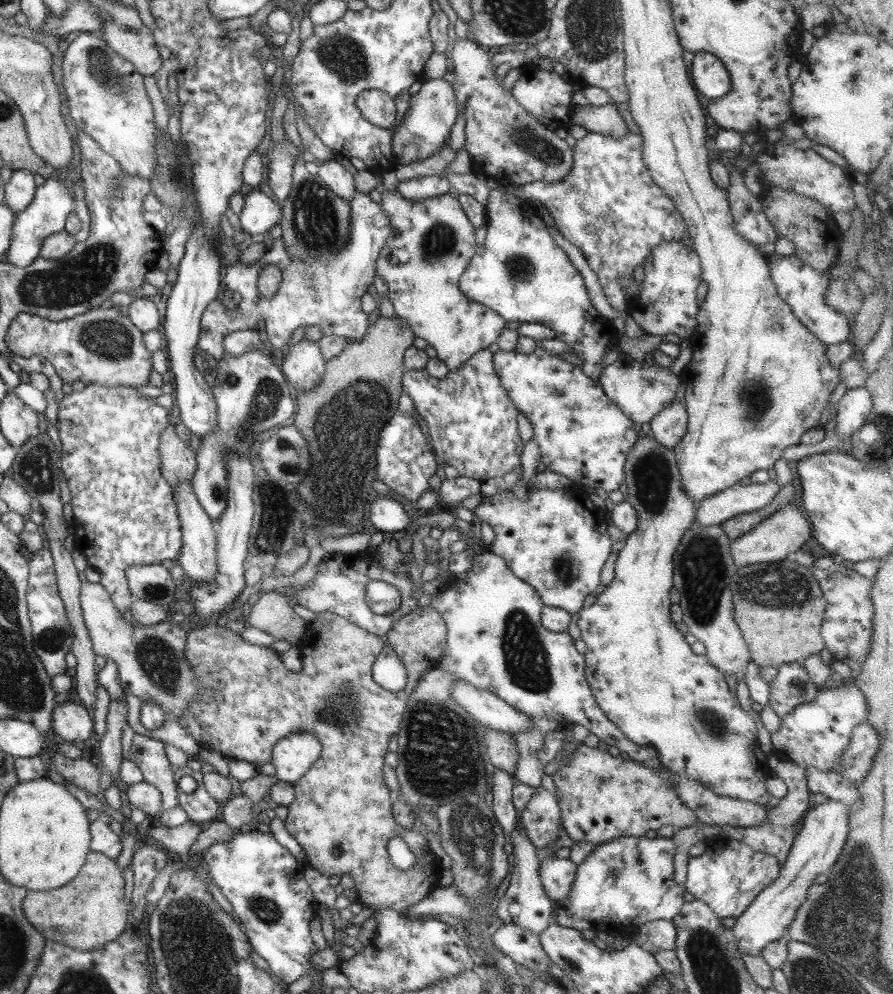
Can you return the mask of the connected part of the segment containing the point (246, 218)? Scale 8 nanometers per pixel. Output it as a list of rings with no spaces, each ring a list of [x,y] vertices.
[[[244,189],[242,209],[232,219],[244,233],[264,235],[273,225],[278,224],[280,204],[258,189]]]

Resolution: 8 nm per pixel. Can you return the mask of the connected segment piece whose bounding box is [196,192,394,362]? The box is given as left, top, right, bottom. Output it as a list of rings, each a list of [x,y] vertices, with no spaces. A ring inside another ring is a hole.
[[[355,193],[348,201],[350,206],[350,229],[347,245],[337,253],[327,254],[319,258],[308,258],[298,262],[287,257],[287,249],[280,239],[272,241],[271,249],[253,265],[235,262],[225,269],[223,282],[225,288],[236,292],[240,301],[235,311],[220,305],[219,301],[209,303],[201,313],[199,334],[196,348],[203,350],[214,358],[215,362],[224,355],[222,340],[233,331],[255,328],[258,320],[263,320],[268,341],[275,350],[275,356],[283,346],[289,345],[289,336],[299,326],[318,326],[323,335],[361,338],[366,331],[369,320],[362,311],[360,296],[371,290],[376,269],[376,258],[387,238],[394,232],[387,214],[379,203],[372,201],[368,195]],[[267,264],[277,266],[281,273],[281,281],[271,298],[257,293],[257,273]]]

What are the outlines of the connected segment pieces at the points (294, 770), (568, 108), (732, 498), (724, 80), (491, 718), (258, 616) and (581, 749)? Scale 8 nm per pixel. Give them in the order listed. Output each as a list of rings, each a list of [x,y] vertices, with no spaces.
[[[291,734],[279,739],[271,747],[270,763],[275,767],[275,778],[294,783],[320,757],[321,743],[311,734]]]
[[[542,69],[533,70],[529,74],[522,73],[514,82],[512,95],[514,100],[539,123],[543,124],[546,130],[555,131],[558,128],[568,128],[570,126],[571,114],[574,104],[571,102],[571,81],[566,81],[557,73],[544,71]]]
[[[773,479],[763,484],[734,484],[700,500],[694,512],[694,519],[703,526],[719,525],[732,516],[767,506],[777,494],[779,487]]]
[[[694,52],[688,69],[694,89],[707,101],[722,98],[731,90],[727,69],[716,56],[708,52]]]
[[[457,679],[450,688],[450,697],[475,718],[479,729],[497,730],[511,736],[531,730],[531,721],[499,700],[491,691],[478,689]]]
[[[277,591],[265,592],[246,608],[244,619],[251,627],[291,645],[298,644],[306,624],[293,612],[289,600]]]
[[[583,742],[550,778],[558,794],[561,829],[574,843],[584,840],[598,845],[620,836],[643,837],[647,830],[657,830],[665,824],[680,829],[697,822],[695,812],[682,804],[665,777],[641,763],[613,757]]]

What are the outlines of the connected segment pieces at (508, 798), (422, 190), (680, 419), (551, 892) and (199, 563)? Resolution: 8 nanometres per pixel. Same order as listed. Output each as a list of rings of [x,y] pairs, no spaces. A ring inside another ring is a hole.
[[[494,767],[491,776],[491,804],[495,820],[508,838],[514,829],[517,812],[512,803],[512,777],[507,771]]]
[[[441,175],[423,176],[401,181],[395,187],[405,200],[419,201],[433,196],[439,196],[450,190],[449,182]]]
[[[672,400],[649,422],[651,437],[663,448],[672,450],[686,431],[687,413],[681,403]]]
[[[556,856],[543,857],[538,867],[539,882],[553,901],[563,900],[569,892],[577,866]]]
[[[180,480],[176,484],[176,488],[173,490],[173,498],[176,502],[182,542],[176,561],[187,575],[187,578],[199,585],[208,585],[208,582],[211,582],[211,578],[216,575],[217,571],[215,524],[201,508],[191,490],[190,483],[186,480]]]

